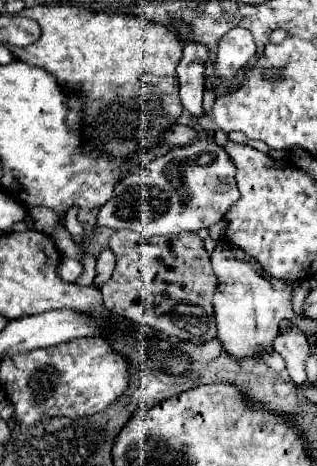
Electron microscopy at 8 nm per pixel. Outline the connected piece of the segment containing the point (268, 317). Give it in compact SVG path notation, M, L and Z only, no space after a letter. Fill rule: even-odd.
M217 243L217 249L211 255L211 263L213 263L213 271L219 279L217 285L217 293L215 293L215 317L217 317L217 339L221 341L221 345L225 347L227 353L231 353L233 357L247 357L247 355L257 355L257 347L271 347L277 331L279 331L279 323L281 319L293 319L295 311L291 307L291 295L293 295L293 285L291 289L285 283L285 289L273 289L271 281L263 275L263 269L259 267L257 261L245 259L243 251L237 249L227 249L223 243Z

